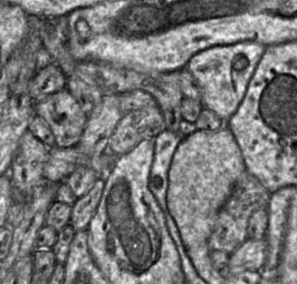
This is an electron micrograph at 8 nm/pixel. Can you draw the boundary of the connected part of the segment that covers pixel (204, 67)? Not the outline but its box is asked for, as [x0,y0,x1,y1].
[185,41,266,122]

